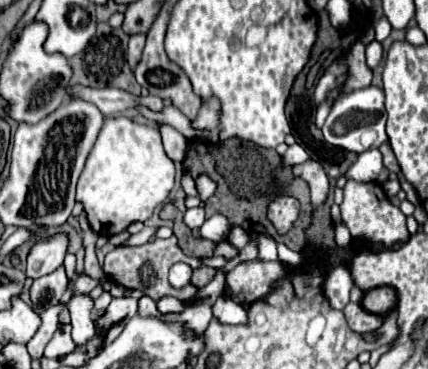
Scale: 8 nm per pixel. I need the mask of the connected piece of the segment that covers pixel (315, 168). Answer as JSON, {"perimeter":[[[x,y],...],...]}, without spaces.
{"perimeter":[[[308,159],[306,163],[294,165],[292,173],[302,177],[310,185],[310,197],[312,197],[314,207],[318,207],[318,205],[322,205],[326,201],[330,185],[328,185],[328,177],[326,177],[326,173],[324,173],[324,169],[322,169],[322,165],[318,161]]]}

